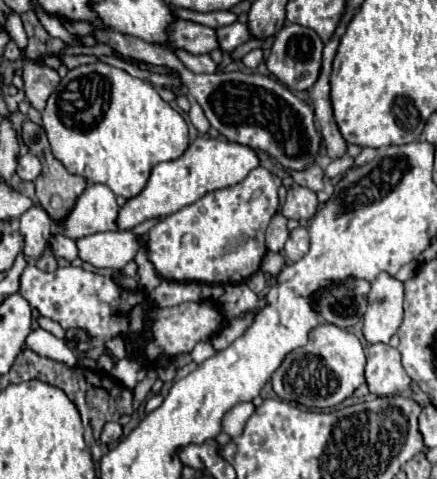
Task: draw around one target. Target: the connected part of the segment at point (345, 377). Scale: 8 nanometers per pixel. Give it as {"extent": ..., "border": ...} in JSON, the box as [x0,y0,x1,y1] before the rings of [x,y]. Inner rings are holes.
{"extent":[272,322,366,408],"border":[[[322,322],[308,334],[308,344],[294,348],[272,374],[274,392],[288,402],[298,402],[306,408],[332,408],[354,394],[364,384],[366,354],[360,340],[334,324]]]}

